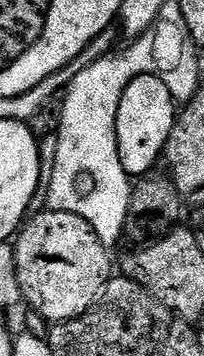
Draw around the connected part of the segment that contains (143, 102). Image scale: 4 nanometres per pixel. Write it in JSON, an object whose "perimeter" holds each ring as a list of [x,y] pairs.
{"perimeter":[[[158,75],[135,77],[133,83],[125,87],[125,95],[121,95],[121,107],[117,111],[115,141],[128,177],[138,179],[156,168],[155,160],[158,162],[163,156],[176,116],[177,102],[171,86]]]}

